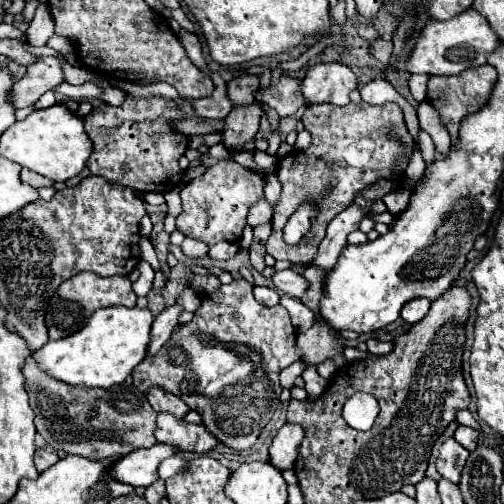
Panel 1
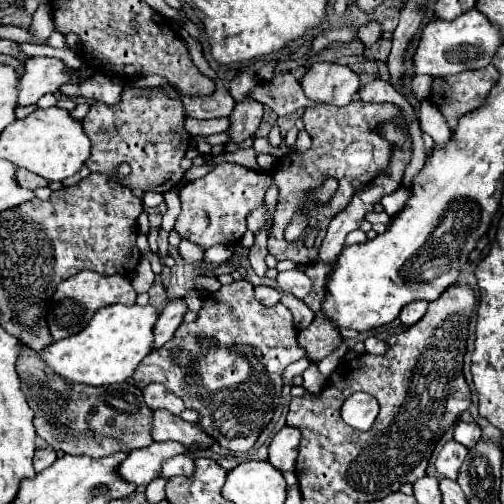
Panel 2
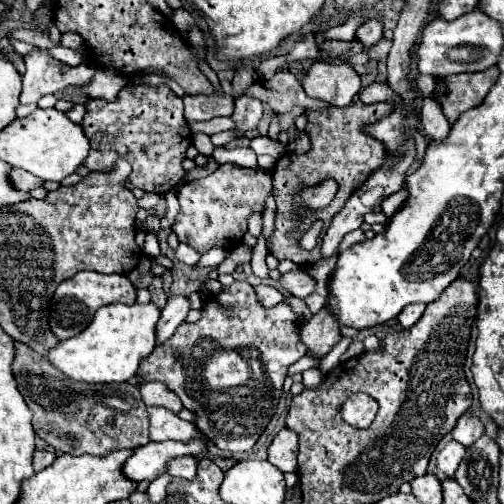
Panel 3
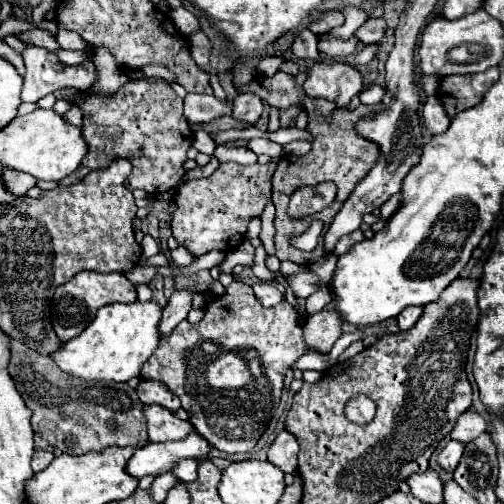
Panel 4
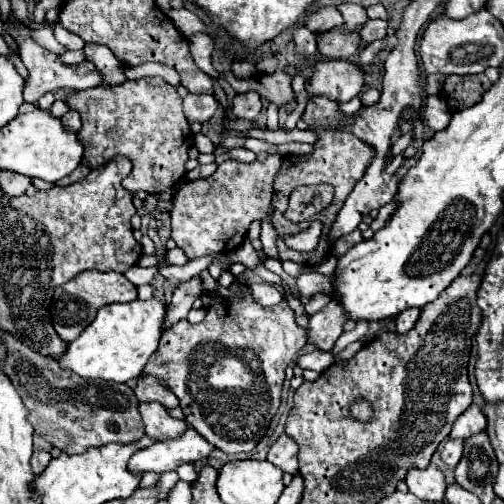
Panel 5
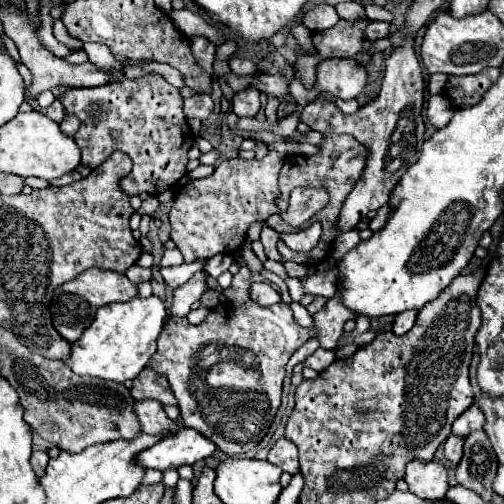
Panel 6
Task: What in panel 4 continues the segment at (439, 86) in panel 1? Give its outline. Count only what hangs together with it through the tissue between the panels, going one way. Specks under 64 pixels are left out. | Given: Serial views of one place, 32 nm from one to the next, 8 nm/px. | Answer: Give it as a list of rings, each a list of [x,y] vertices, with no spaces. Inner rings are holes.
[[[488,68],[486,72],[480,74],[456,76],[456,82],[452,78],[452,94],[438,92],[438,98],[444,102],[448,116],[454,118],[458,112],[480,104],[482,96],[496,80],[498,80],[498,68]]]

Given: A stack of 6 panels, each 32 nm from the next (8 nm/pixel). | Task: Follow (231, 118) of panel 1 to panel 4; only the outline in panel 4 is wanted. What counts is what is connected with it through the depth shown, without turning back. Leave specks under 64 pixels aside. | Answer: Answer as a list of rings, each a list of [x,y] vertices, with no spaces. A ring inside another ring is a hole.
[[[238,94],[232,102],[234,106],[234,112],[232,116],[238,120],[238,122],[248,122],[248,124],[256,124],[260,114],[262,114],[262,102],[256,94]]]

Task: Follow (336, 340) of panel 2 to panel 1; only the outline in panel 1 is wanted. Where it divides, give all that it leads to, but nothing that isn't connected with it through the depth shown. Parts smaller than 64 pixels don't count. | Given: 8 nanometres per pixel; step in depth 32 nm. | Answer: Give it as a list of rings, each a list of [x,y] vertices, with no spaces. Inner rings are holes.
[[[316,320],[310,330],[298,334],[296,346],[302,350],[302,360],[318,366],[320,362],[332,358],[338,368],[346,364],[342,354],[342,342],[336,338],[336,330],[330,330],[324,320]]]

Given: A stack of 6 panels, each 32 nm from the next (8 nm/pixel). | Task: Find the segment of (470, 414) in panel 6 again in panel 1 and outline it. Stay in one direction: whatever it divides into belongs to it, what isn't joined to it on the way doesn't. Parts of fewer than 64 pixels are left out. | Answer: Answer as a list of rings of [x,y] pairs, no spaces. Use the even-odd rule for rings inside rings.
[[[458,424],[456,432],[454,432],[454,438],[456,438],[466,450],[472,450],[472,448],[476,448],[476,444],[478,444],[478,430],[476,430],[476,428],[470,428],[470,426]]]

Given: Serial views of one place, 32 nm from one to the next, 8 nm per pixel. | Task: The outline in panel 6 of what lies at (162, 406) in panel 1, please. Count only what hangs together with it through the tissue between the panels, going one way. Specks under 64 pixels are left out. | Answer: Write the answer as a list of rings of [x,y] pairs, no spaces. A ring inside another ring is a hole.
[[[144,368],[144,372],[140,372],[140,376],[136,376],[130,394],[136,400],[144,400],[144,398],[154,398],[162,404],[176,404],[176,398],[170,390],[170,384],[166,380],[166,376],[160,376],[156,372],[152,372],[152,368]]]

